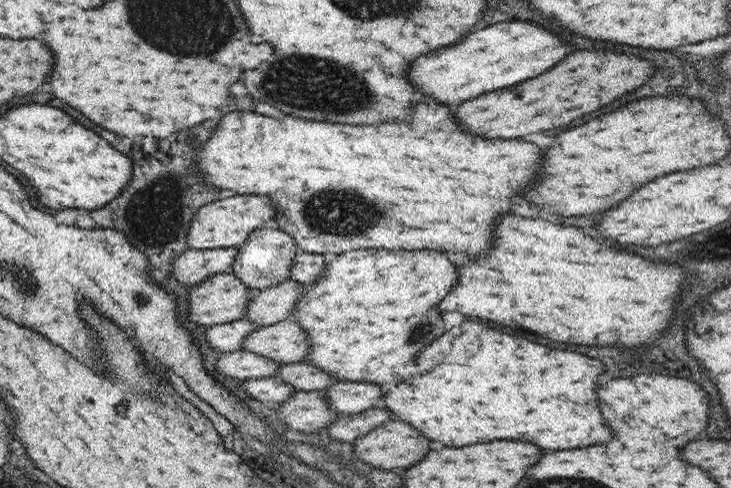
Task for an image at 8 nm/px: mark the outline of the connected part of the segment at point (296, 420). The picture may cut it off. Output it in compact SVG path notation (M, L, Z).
M322 390L294 392L287 400L279 402L275 414L287 428L297 432L325 430L339 415L328 407Z

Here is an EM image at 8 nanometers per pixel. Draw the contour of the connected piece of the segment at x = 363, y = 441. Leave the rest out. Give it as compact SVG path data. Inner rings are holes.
M389 420L381 426L369 431L363 436L358 436L352 441L354 454L361 462L383 468L383 470L391 470L391 468L405 468L411 466L415 462L419 462L419 458L423 458L431 448L429 448L429 440L423 438L419 434L419 430L415 430L411 424L407 422L397 422L397 420Z

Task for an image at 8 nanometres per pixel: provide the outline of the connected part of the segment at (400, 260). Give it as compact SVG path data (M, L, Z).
M357 249L342 252L332 257L328 257L324 270L322 270L321 277L317 281L312 282L302 291L302 295L296 302L294 308L294 314L292 314L291 320L297 321L302 329L307 333L309 350L304 358L303 362L307 362L310 365L316 366L325 372L328 372L332 377L335 377L337 381L349 381L349 382L361 382L367 378L363 366L367 366L371 360L377 360L377 358L389 358L397 364L407 364L409 360L415 358L415 354L427 346L431 340L435 340L437 336L443 334L443 318L441 314L433 308L435 304L439 304L445 294L455 286L457 278L455 278L455 266L447 260L445 252L437 252L437 250L375 250L375 249Z

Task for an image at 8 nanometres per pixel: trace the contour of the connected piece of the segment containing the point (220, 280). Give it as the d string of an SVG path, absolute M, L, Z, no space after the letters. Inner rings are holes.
M231 272L207 277L197 284L190 285L187 298L187 320L206 327L239 320L244 318L246 306L253 295L254 290L247 288Z

